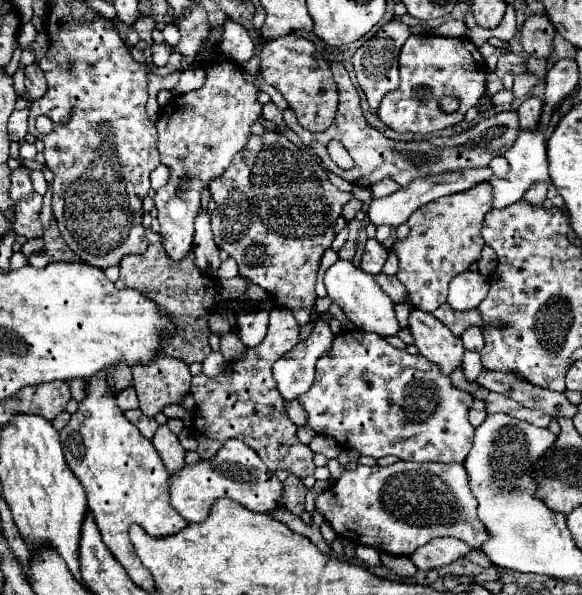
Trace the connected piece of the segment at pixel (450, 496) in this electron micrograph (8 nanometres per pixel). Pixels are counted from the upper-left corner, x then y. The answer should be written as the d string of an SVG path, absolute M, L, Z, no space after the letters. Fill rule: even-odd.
M397 460L395 464L391 466L357 466L355 470L343 470L341 478L331 484L327 490L323 490L321 494L317 494L315 498L315 510L319 510L319 514L323 514L323 518L331 524L331 528L335 530L335 534L355 542L355 544L363 544L363 546L371 546L379 552L385 552L385 554L393 554L393 556L411 556L411 552L415 552L419 546L427 544L429 540L433 538L439 538L439 536L453 536L453 538L459 538L463 540L465 544L473 546L475 550L481 550L481 544L487 540L487 532L477 516L477 500L471 496L471 490L469 490L469 484L467 484L467 472L463 468L463 464L441 464L441 462L403 462L403 460Z

